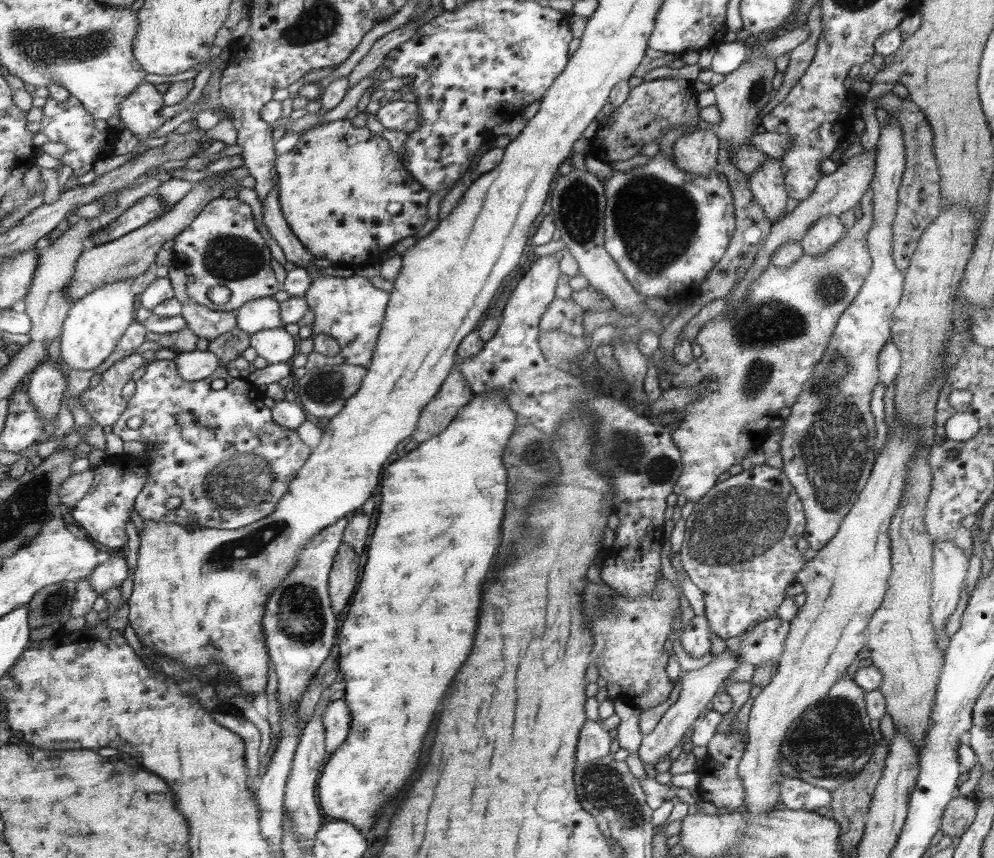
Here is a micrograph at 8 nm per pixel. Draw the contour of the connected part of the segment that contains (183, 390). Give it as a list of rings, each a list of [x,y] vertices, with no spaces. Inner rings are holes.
[[[152,360],[144,376],[136,382],[136,393],[130,398],[129,407],[113,424],[114,434],[124,442],[138,440],[150,448],[148,482],[136,500],[138,516],[142,516],[143,520],[236,530],[272,515],[315,449],[309,448],[295,429],[284,428],[274,420],[273,408],[266,404],[266,398],[265,392],[258,386],[246,379],[229,376],[224,365],[205,382],[195,383],[182,378],[172,360]],[[216,378],[226,381],[223,390],[211,388]],[[138,415],[143,418],[143,424],[139,429],[129,428],[127,420]],[[174,496],[180,498],[181,504],[170,510],[166,507],[166,500]]]

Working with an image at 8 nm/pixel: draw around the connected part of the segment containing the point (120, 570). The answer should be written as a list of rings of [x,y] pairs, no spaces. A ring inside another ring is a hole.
[[[121,553],[114,556],[109,555],[89,576],[89,583],[98,592],[98,596],[102,596],[107,590],[118,588],[128,575],[125,556]]]

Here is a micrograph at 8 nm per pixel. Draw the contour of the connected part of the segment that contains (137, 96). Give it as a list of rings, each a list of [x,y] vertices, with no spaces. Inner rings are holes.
[[[145,81],[125,98],[119,114],[126,130],[138,138],[144,138],[158,130],[168,119],[160,114],[162,108],[162,94],[152,83]]]

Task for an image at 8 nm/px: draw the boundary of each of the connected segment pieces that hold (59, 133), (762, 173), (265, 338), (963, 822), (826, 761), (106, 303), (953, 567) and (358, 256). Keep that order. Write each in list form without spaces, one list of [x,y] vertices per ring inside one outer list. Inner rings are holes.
[[[69,95],[66,100],[58,102],[50,96],[46,98],[46,104],[42,107],[43,116],[41,129],[50,142],[61,142],[68,146],[67,154],[61,160],[64,165],[71,166],[74,175],[82,176],[94,167],[97,160],[109,156],[112,151],[113,141],[117,133],[113,133],[111,128],[97,130],[94,124],[94,118],[83,106],[80,100],[75,96]],[[96,156],[96,157],[95,157]]]
[[[769,158],[754,174],[749,175],[747,182],[753,197],[765,210],[766,218],[774,223],[785,214],[789,199],[781,162],[781,159]]]
[[[284,327],[262,330],[250,335],[250,347],[269,364],[287,363],[298,354],[298,346],[294,336],[291,336]]]
[[[957,796],[954,800],[950,800],[950,804],[946,806],[944,814],[942,814],[942,822],[940,832],[944,835],[961,837],[964,832],[972,825],[977,810],[978,798]]]
[[[845,672],[826,696],[810,704],[790,725],[782,741],[781,754],[802,773],[801,778],[807,783],[832,792],[872,760],[875,745],[864,702],[865,692]]]
[[[128,279],[117,283],[105,284],[90,295],[72,303],[63,324],[60,344],[60,356],[72,370],[99,370],[116,353],[118,343],[129,330],[134,320],[136,296],[132,292],[134,280]]]
[[[936,541],[933,542],[932,551],[932,574],[933,574],[933,589],[931,593],[931,621],[934,625],[935,637],[938,648],[944,654],[949,645],[951,636],[945,635],[942,628],[948,620],[948,616],[956,610],[956,606],[960,601],[960,593],[962,585],[965,582],[966,571],[968,570],[969,559],[958,548],[957,544],[952,541]]]
[[[341,119],[338,121],[330,122],[326,125],[314,126],[304,133],[301,133],[300,142],[296,145],[296,148],[292,152],[286,154],[277,155],[276,160],[277,167],[277,189],[280,192],[281,211],[288,221],[292,232],[296,235],[296,238],[317,258],[326,258],[331,260],[334,265],[360,267],[370,266],[372,264],[381,264],[384,259],[381,254],[393,249],[394,244],[402,238],[408,238],[408,236],[416,236],[416,233],[424,226],[427,217],[427,204],[428,199],[432,192],[426,189],[417,180],[414,180],[412,173],[405,167],[404,161],[397,152],[393,151],[392,145],[385,139],[384,136],[375,135],[368,128],[359,128],[354,126],[352,119]]]

